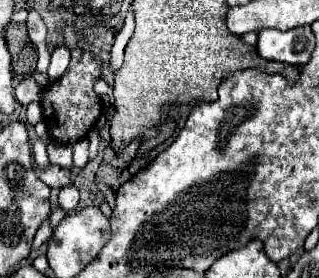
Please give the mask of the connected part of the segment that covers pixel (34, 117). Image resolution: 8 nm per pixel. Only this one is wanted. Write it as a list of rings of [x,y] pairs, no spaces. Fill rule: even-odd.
[[[30,102],[30,104],[28,104],[28,112],[26,112],[26,116],[28,116],[28,122],[30,122],[32,126],[38,124],[38,122],[42,122],[42,120],[44,120],[42,104],[40,104],[40,102]]]

